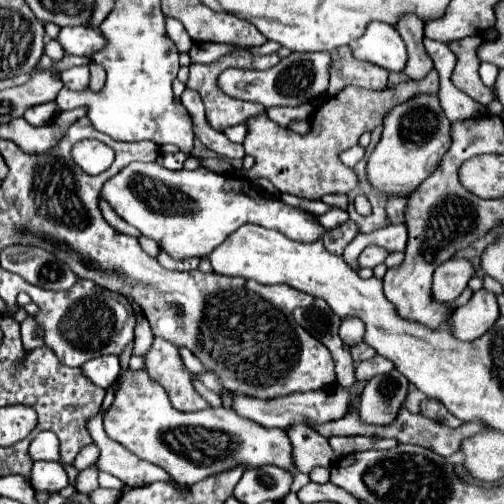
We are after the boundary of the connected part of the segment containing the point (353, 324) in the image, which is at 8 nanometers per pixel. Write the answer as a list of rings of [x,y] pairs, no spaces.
[[[347,316],[341,320],[339,336],[345,344],[359,344],[363,340],[363,334],[365,334],[365,328],[363,328],[361,320],[357,320],[355,316]]]

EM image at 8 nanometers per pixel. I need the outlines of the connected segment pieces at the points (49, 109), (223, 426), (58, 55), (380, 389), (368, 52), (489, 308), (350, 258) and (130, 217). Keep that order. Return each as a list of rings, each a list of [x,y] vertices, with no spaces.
[[[45,102],[45,104],[39,104],[35,108],[29,108],[23,118],[33,126],[43,126],[43,124],[49,124],[49,120],[53,120],[57,114],[59,114],[57,104],[55,102]]]
[[[127,372],[115,394],[115,402],[103,418],[105,432],[137,458],[157,464],[179,484],[195,484],[211,474],[219,474],[237,464],[257,468],[273,464],[295,472],[291,442],[277,428],[261,428],[257,422],[237,416],[227,408],[205,408],[197,412],[179,412],[169,404],[165,390],[141,372]]]
[[[47,40],[47,44],[45,44],[45,54],[51,58],[51,60],[61,60],[63,58],[63,48],[61,48],[61,44],[57,42],[57,40]]]
[[[393,370],[367,382],[359,402],[359,418],[369,426],[389,426],[403,406],[409,382]]]
[[[371,22],[365,34],[351,44],[353,58],[371,62],[387,72],[403,72],[407,64],[405,42],[399,32],[383,22]]]
[[[479,290],[465,306],[459,306],[453,320],[453,336],[459,340],[475,340],[483,336],[499,318],[497,296],[489,290]]]
[[[389,224],[389,226],[385,226],[381,230],[375,230],[375,232],[357,234],[355,240],[343,252],[343,260],[349,264],[349,268],[353,268],[353,270],[360,269],[357,258],[369,245],[387,248],[389,252],[405,250],[405,246],[407,246],[407,228],[405,228],[405,224]]]
[[[133,162],[121,172],[109,178],[101,188],[101,198],[121,216],[135,226],[143,236],[155,240],[163,252],[177,258],[207,256],[229,234],[243,224],[259,224],[283,232],[299,242],[321,240],[325,228],[315,216],[305,210],[291,208],[281,200],[263,198],[261,192],[247,180],[235,174],[215,174],[207,168],[199,170],[167,170],[157,162]]]

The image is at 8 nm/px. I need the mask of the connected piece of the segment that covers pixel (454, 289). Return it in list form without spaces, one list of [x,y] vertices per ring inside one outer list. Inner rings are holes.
[[[451,258],[433,272],[431,296],[439,304],[453,304],[453,300],[467,288],[473,276],[473,266],[463,258]]]

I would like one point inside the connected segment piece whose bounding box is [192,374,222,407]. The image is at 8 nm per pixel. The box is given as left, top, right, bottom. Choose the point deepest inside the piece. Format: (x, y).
(213, 399)

